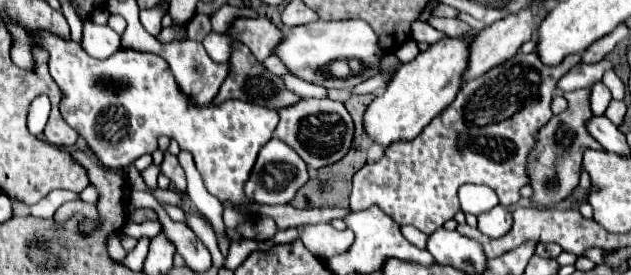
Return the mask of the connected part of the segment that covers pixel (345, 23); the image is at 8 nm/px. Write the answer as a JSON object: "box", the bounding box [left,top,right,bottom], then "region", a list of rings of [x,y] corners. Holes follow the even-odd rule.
{"box":[273,20,383,88],"region":[[[317,20],[317,22],[295,26],[295,28],[283,32],[283,38],[275,46],[273,54],[285,64],[285,68],[293,76],[297,76],[305,82],[313,82],[313,84],[319,84],[325,88],[351,88],[379,72],[377,66],[383,56],[383,50],[377,44],[377,36],[375,36],[373,28],[365,20],[341,20],[341,22]],[[333,60],[359,60],[363,68],[359,74],[353,74],[345,80],[333,78],[333,76],[325,78],[323,72]]]}

